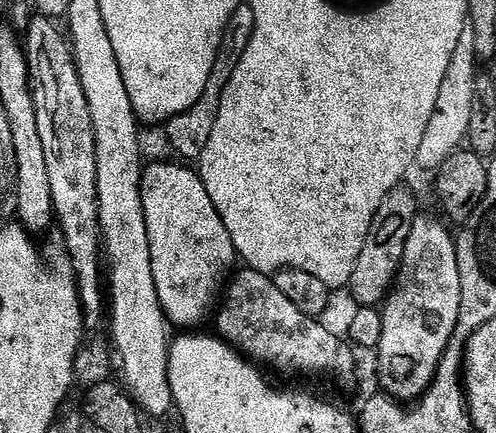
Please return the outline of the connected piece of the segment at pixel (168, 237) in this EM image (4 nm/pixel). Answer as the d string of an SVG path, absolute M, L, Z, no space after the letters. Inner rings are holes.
M159 160L156 164L148 163L141 178L141 202L145 210L145 226L149 234L149 254L153 266L153 282L157 286L157 298L163 307L163 315L179 330L191 330L194 324L210 317L216 311L217 301L232 275L237 264L237 253L233 246L233 238L229 238L229 230L225 230L225 222L221 222L221 214L217 214L217 206L213 206L213 198L209 198L209 190L205 190L205 182L194 167L183 162L170 164L167 160Z

